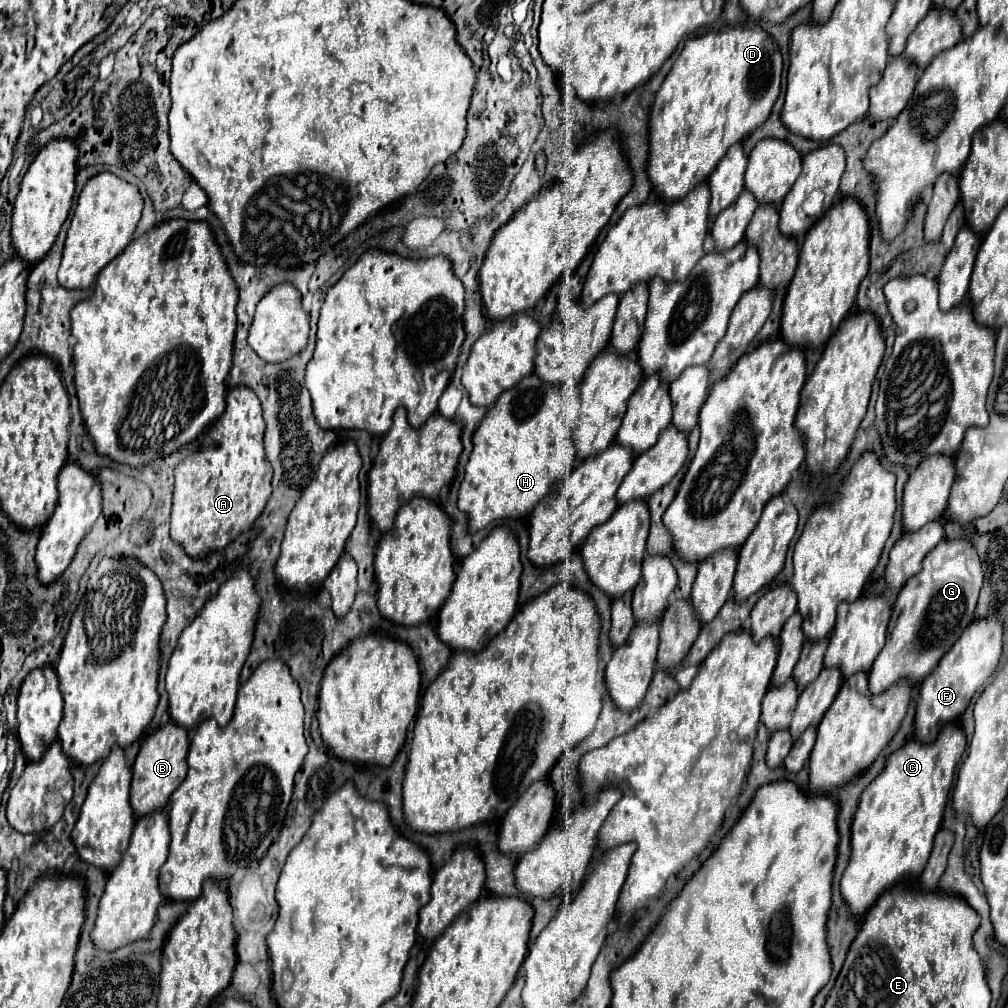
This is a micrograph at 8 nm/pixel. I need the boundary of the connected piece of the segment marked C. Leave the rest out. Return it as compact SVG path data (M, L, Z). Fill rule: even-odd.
M947 724L931 744L923 744L917 738L907 740L887 756L881 774L863 790L851 826L851 860L841 878L841 894L855 916L863 916L903 874L923 872L963 752L963 728Z

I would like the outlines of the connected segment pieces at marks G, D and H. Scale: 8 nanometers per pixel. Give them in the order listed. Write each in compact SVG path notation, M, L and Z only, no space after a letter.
M967 540L939 542L939 546L935 546L935 550L923 560L921 574L915 574L897 596L887 642L877 654L869 674L869 692L881 694L901 678L913 682L925 680L925 676L937 666L939 658L973 622L981 584L983 570L975 546Z
M725 26L717 32L707 32L685 42L663 86L655 94L655 104L649 116L651 152L647 174L665 202L683 200L693 190L693 186L709 178L729 146L747 138L757 126L767 120L779 96L781 70L783 58L779 46L763 28Z
M529 374L505 390L485 414L473 434L473 452L457 496L457 508L469 516L471 532L495 520L529 514L551 486L571 470L575 450L557 450L551 432L551 424L563 406L561 388L561 384L547 384L537 374Z

